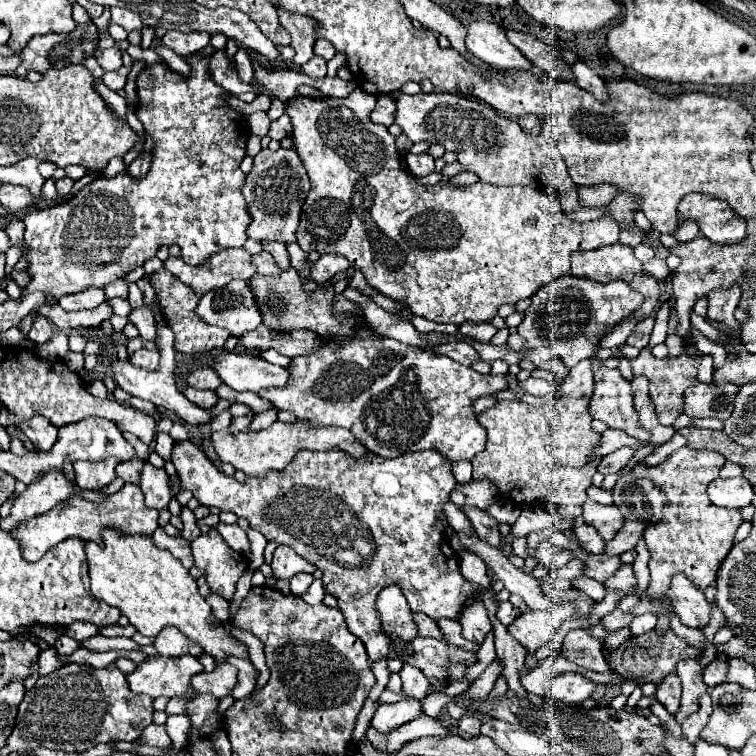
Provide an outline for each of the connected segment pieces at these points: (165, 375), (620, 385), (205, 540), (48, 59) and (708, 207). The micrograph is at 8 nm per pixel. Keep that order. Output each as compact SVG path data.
M158 325L158 339L156 339L156 347L158 347L158 351L160 351L160 367L158 367L158 371L146 371L146 369L138 369L138 367L134 367L132 363L120 363L118 359L116 359L116 355L108 349L108 347L104 347L106 349L106 353L108 353L108 357L114 361L114 381L118 383L118 387L122 387L126 393L130 393L130 395L134 395L134 397L140 397L140 399L146 399L146 401L152 401L156 407L162 407L162 409L168 409L168 411L172 411L172 413L176 413L182 421L186 421L186 423L190 423L190 425L200 425L200 423L208 423L210 419L212 419L212 415L210 415L210 411L206 411L206 409L200 409L200 407L196 407L194 403L190 403L180 391L178 391L178 387L176 387L176 377L174 377L174 371L176 371L176 351L174 351L174 333L172 333L172 329L168 327L168 325Z
M594 361L594 397L590 401L590 413L594 419L608 423L612 429L622 429L628 435L646 441L648 431L638 427L636 413L632 407L630 383L620 375L618 369L608 369L602 361Z
M212 527L192 541L194 565L204 573L210 589L232 601L240 575L248 569L248 559L228 547L222 535Z
M94 21L86 25L76 25L68 35L42 35L32 37L32 41L22 49L22 65L16 69L18 77L24 77L28 69L44 73L50 67L62 69L66 65L84 63L86 57L94 55L98 49L100 31Z
M690 193L680 205L680 223L686 219L694 219L700 225L700 231L712 241L720 245L740 243L746 237L746 221L730 211L726 201L706 199L706 195Z

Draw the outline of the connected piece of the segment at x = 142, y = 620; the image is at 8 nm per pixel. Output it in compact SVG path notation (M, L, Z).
M104 531L102 533L104 547L98 543L86 543L86 557L88 557L88 571L90 571L90 583L92 583L92 595L108 605L114 605L120 609L122 615L128 617L130 625L136 627L138 633L146 637L156 637L162 627L172 625L178 631L182 631L190 641L198 643L204 653L212 655L216 665L226 663L228 657L240 657L240 659L250 659L248 655L248 645L240 643L234 639L228 629L214 617L210 605L204 601L204 597L194 589L194 579L188 575L188 569L170 553L164 549L158 549L150 535L122 535L118 531Z

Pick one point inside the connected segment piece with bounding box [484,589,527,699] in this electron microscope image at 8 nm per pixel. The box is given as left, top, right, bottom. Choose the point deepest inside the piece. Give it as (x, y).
(508, 650)

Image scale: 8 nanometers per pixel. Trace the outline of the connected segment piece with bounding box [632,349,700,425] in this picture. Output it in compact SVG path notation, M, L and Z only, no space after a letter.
M646 349L640 351L638 359L632 361L634 365L634 375L646 375L650 381L650 397L656 405L658 419L662 425L672 425L676 417L682 413L682 393L696 383L696 369L700 365L700 355L678 355L674 359L656 359L652 353L646 353Z

